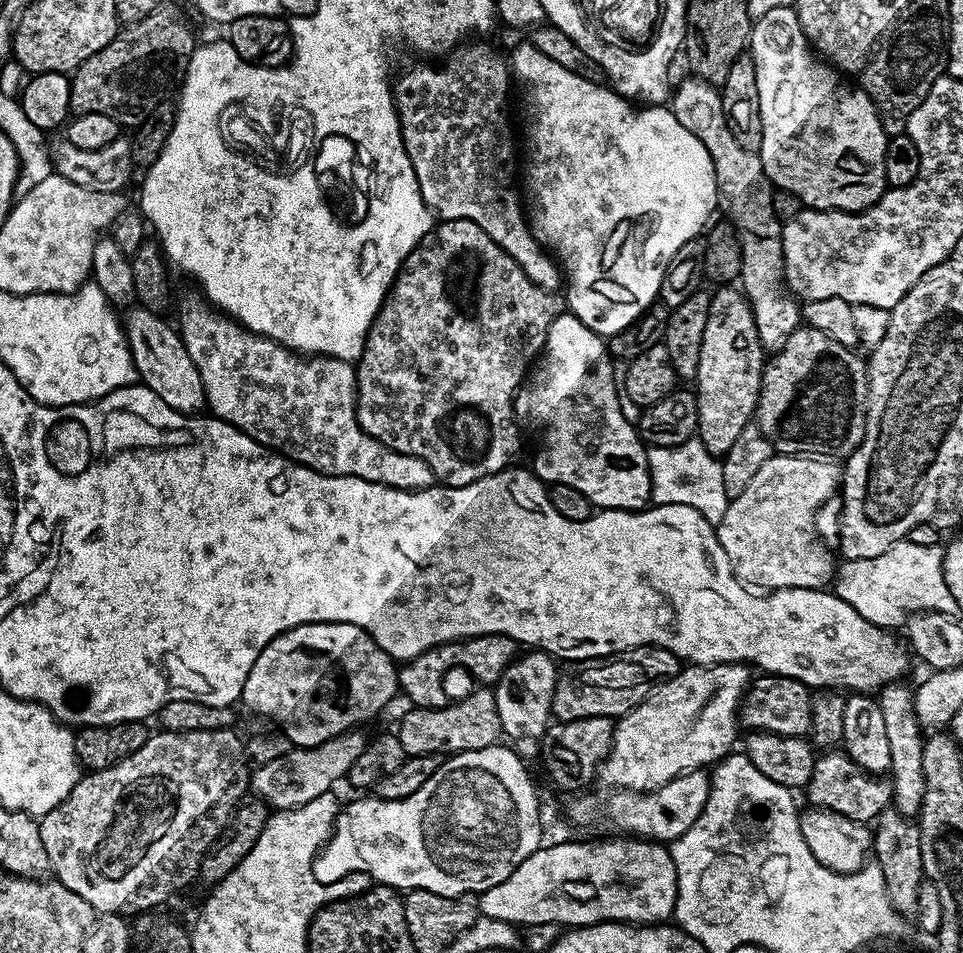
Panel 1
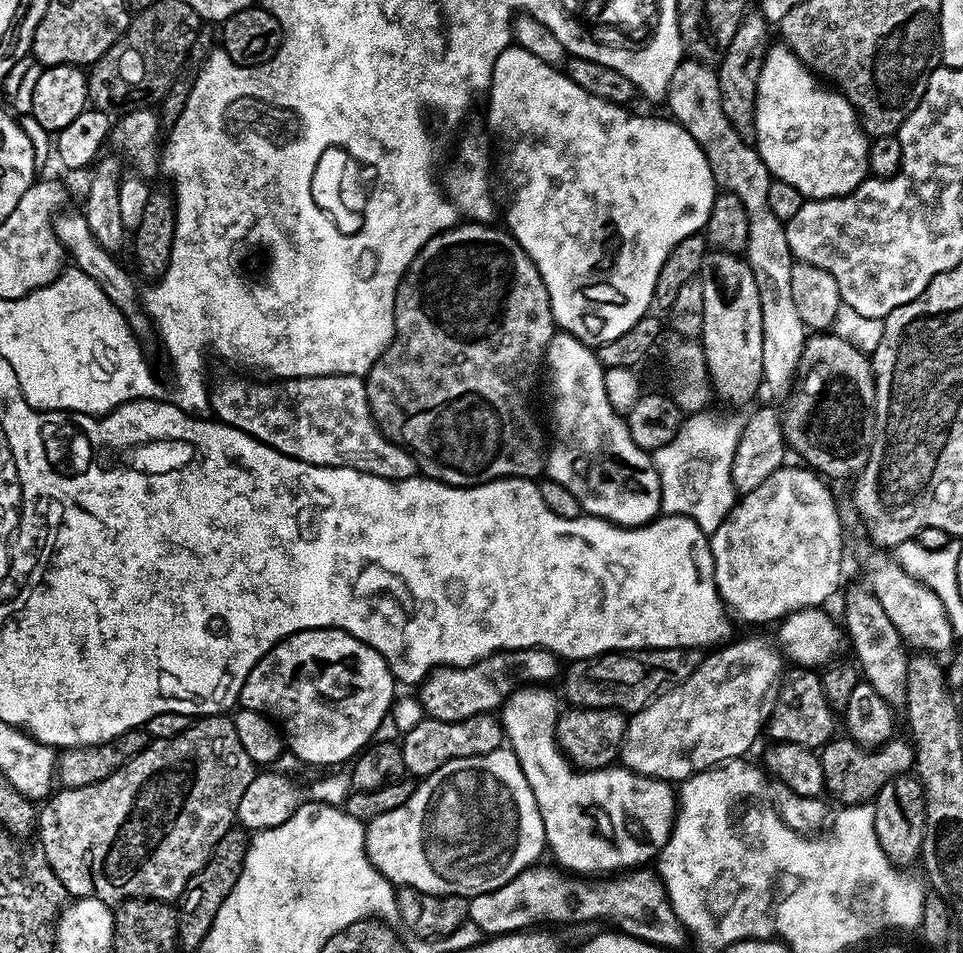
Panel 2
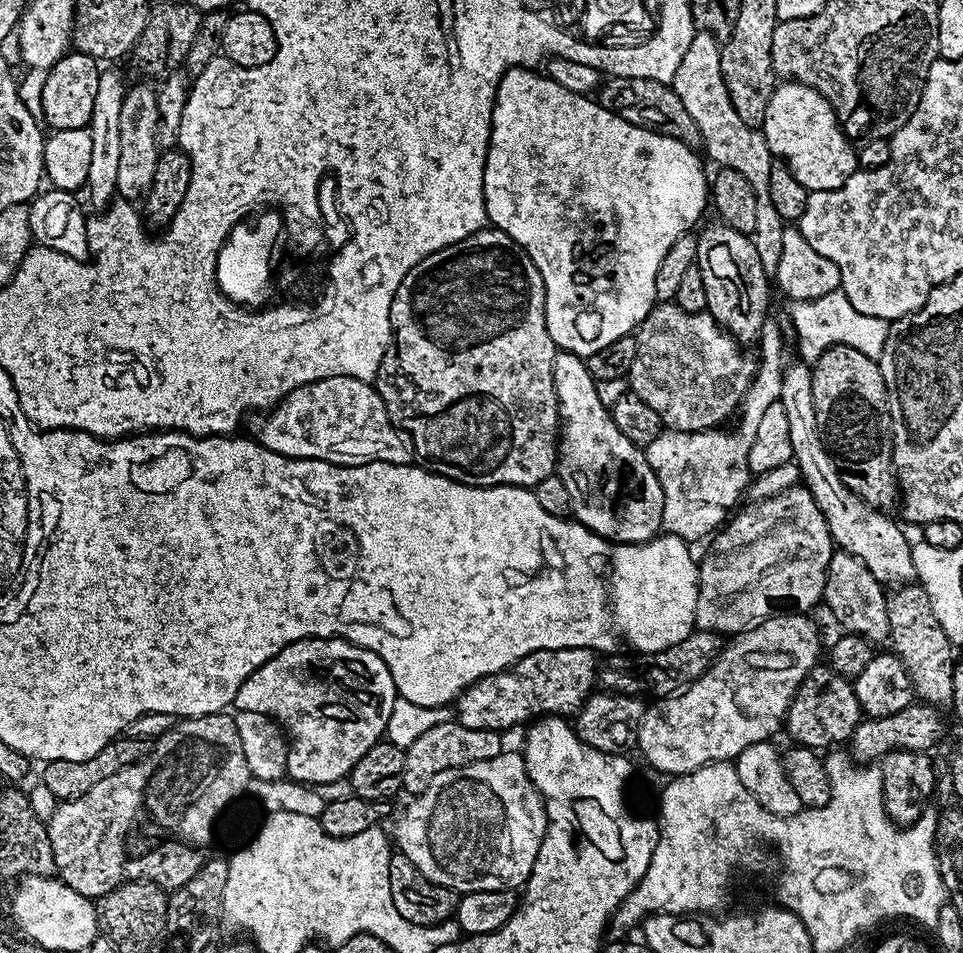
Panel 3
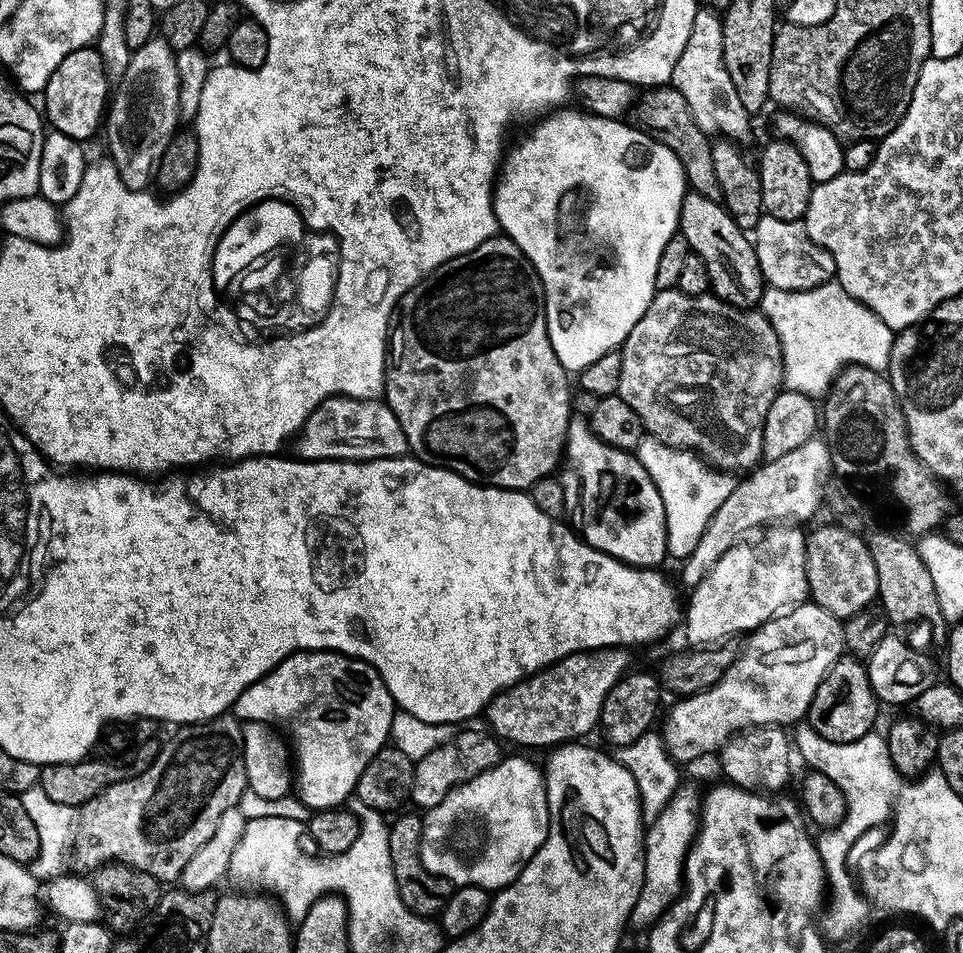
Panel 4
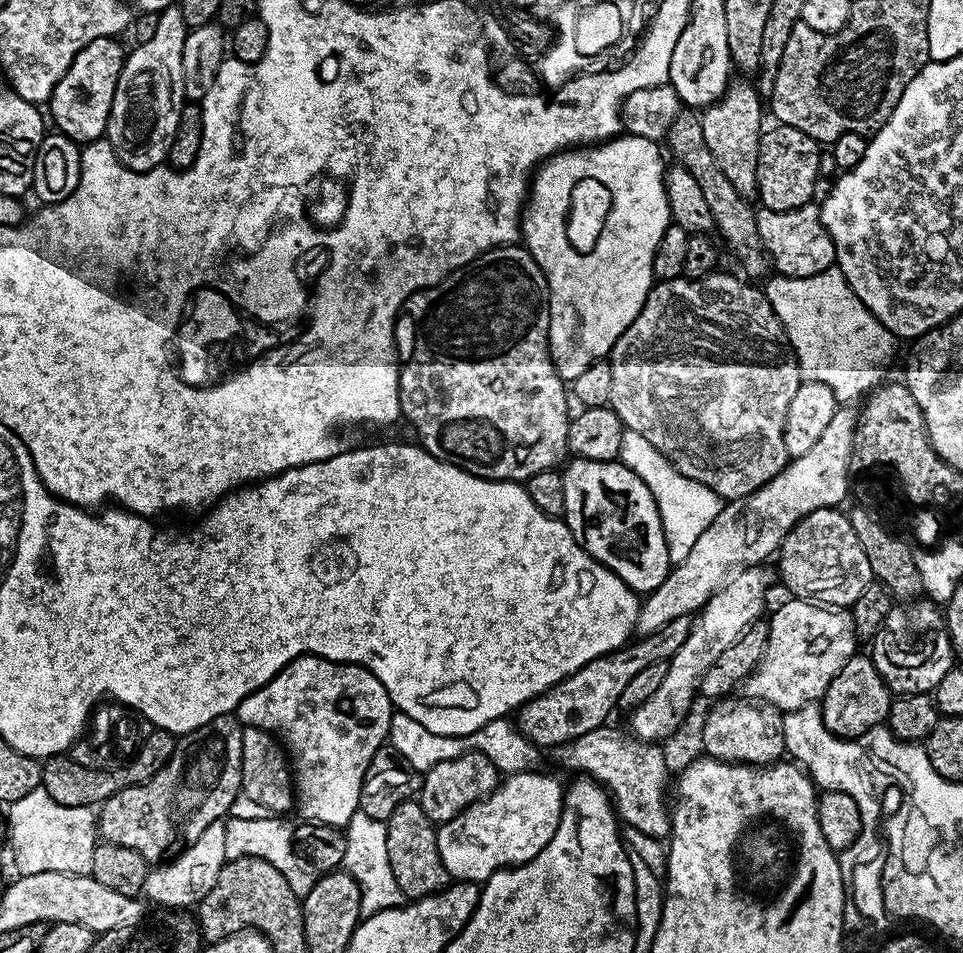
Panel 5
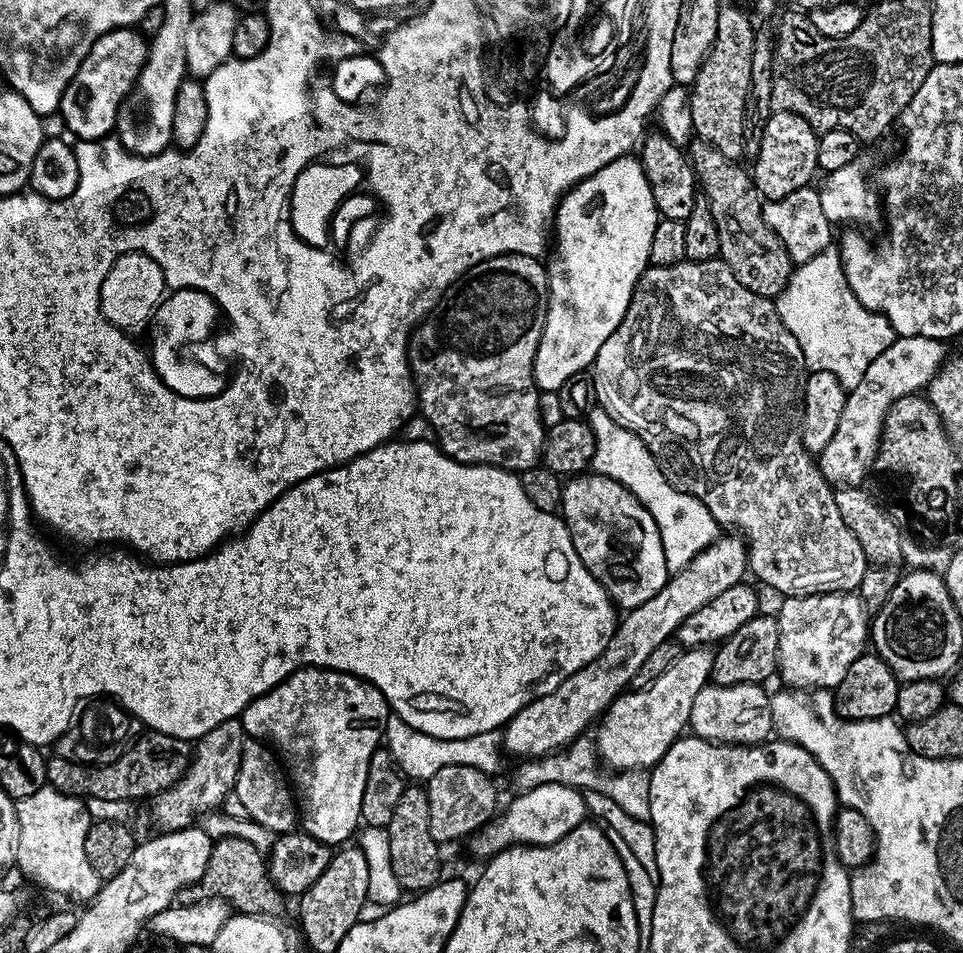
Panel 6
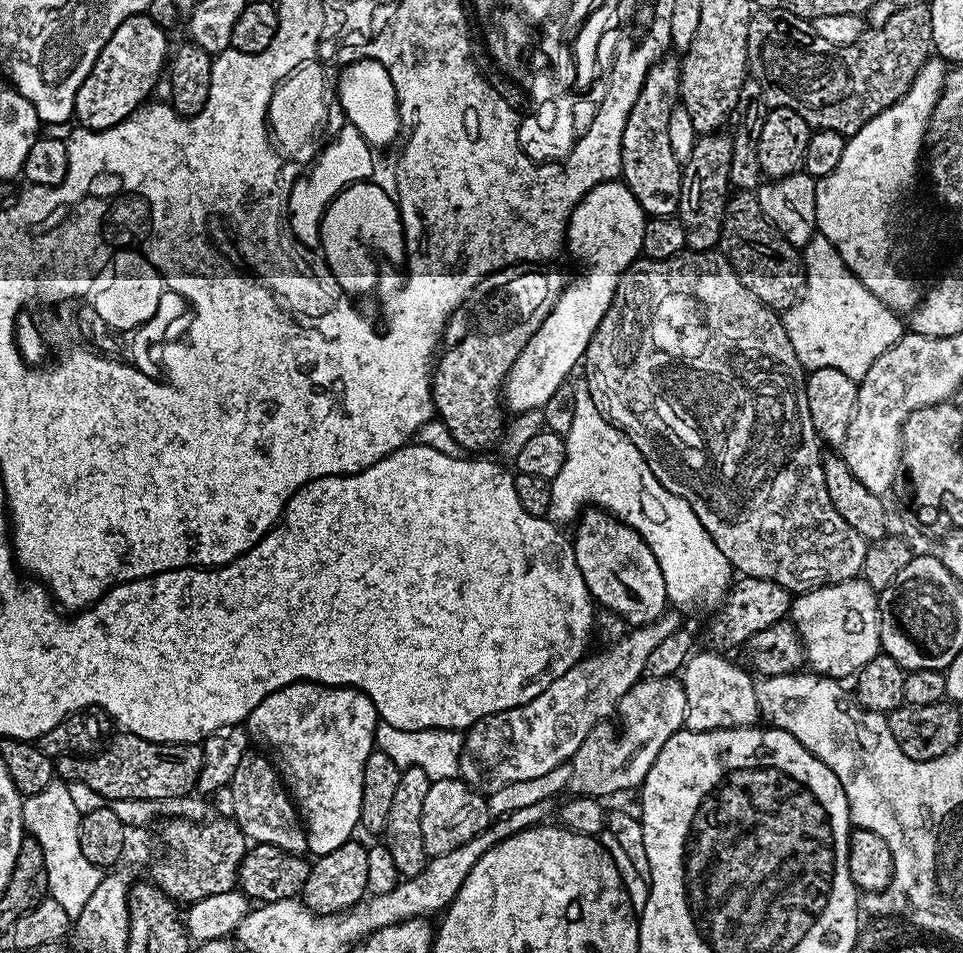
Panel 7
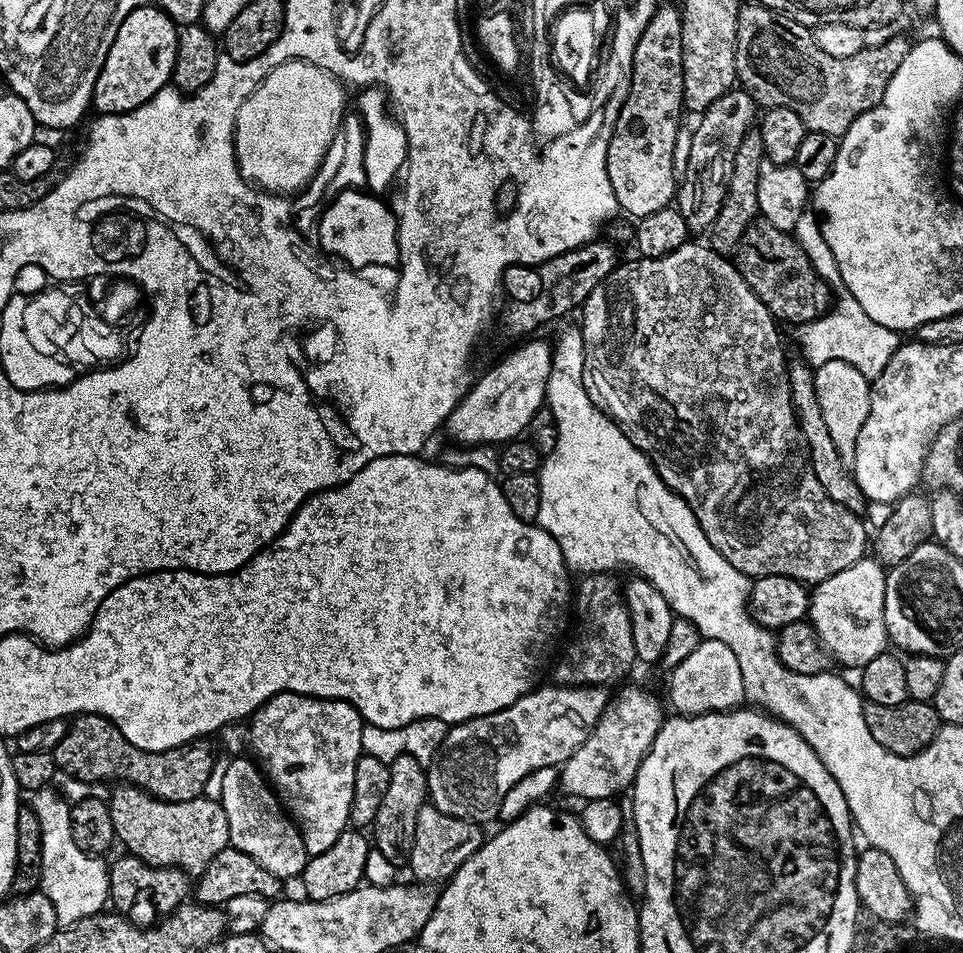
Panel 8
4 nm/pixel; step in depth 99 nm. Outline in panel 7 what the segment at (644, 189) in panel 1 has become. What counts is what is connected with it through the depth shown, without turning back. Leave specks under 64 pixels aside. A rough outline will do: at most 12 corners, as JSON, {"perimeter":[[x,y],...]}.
{"perimeter":[[619,179],[572,211],[565,283],[502,389],[543,409],[583,361],[616,283],[642,253],[646,214]]}

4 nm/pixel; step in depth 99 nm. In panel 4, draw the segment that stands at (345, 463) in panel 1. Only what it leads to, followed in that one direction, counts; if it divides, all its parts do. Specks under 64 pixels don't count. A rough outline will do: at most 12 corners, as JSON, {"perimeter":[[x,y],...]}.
{"perimeter":[[326,398],[295,437],[301,460],[407,456],[383,399]]}

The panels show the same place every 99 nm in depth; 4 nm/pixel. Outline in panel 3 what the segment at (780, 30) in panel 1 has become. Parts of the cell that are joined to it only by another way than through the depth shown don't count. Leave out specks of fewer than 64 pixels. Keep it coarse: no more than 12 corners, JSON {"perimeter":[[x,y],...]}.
{"perimeter":[[777,83],[762,131],[809,192],[857,175],[828,99]]}

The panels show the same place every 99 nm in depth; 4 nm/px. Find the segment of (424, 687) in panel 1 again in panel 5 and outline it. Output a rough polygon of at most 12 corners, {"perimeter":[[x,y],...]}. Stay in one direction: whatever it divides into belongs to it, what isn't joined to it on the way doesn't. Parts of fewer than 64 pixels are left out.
{"perimeter":[[691,615],[594,658],[515,713],[552,750],[607,725],[622,690],[669,661]]}

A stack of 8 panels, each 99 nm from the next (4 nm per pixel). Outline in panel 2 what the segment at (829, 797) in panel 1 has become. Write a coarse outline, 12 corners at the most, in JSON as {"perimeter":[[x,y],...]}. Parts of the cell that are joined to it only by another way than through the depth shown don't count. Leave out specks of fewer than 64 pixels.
{"perimeter":[[840,734],[819,749],[825,789],[844,806],[875,801],[911,773],[915,747],[865,748]]}

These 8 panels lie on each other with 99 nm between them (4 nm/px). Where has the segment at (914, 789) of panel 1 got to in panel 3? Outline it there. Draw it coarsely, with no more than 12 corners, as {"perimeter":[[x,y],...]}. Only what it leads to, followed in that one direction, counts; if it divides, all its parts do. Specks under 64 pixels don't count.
{"perimeter":[[833,551],[822,600],[845,633],[888,640],[885,585]]}

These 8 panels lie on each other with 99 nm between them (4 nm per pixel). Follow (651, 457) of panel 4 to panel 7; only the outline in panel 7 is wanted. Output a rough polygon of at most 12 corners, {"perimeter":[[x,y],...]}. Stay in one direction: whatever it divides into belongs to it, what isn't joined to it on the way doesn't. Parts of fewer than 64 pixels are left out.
{"perimeter":[[570,392],[580,444],[547,519],[607,510],[644,539],[677,609],[715,605],[734,569],[632,439]]}

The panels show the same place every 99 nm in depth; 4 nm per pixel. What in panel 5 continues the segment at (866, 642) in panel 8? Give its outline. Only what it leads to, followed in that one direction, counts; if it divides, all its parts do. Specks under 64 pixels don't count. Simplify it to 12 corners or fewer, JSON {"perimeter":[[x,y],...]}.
{"perimeter":[[788,598],[745,697],[817,703],[858,652],[852,613]]}

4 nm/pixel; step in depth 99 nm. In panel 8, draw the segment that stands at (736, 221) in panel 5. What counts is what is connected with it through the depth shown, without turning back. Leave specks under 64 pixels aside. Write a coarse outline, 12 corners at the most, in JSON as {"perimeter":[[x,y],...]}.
{"perimeter":[[763,222],[734,263],[777,321],[808,324],[834,303],[795,235]]}

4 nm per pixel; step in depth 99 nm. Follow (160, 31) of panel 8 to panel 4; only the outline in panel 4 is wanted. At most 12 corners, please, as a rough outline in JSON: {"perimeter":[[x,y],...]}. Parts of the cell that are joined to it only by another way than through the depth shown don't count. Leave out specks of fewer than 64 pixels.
{"perimeter":[[95,47],[58,62],[43,90],[55,131],[88,142],[110,103]]}

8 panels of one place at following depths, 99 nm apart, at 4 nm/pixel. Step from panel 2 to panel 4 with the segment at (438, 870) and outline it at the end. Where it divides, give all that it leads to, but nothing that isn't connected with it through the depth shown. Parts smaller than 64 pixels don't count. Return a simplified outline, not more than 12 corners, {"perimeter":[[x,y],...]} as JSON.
{"perimeter":[[505,755],[422,819],[422,864],[506,888],[548,833],[543,771]]}

